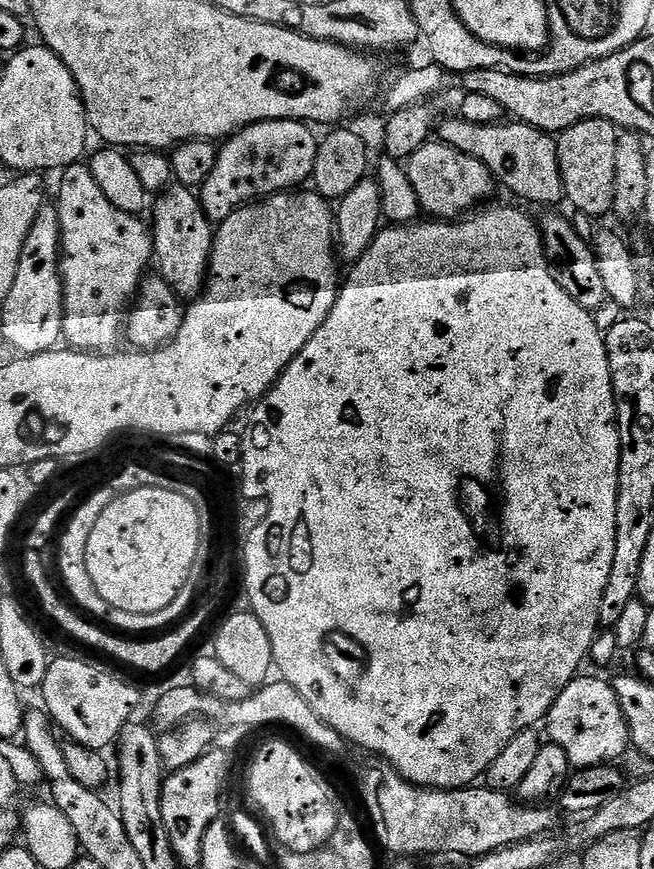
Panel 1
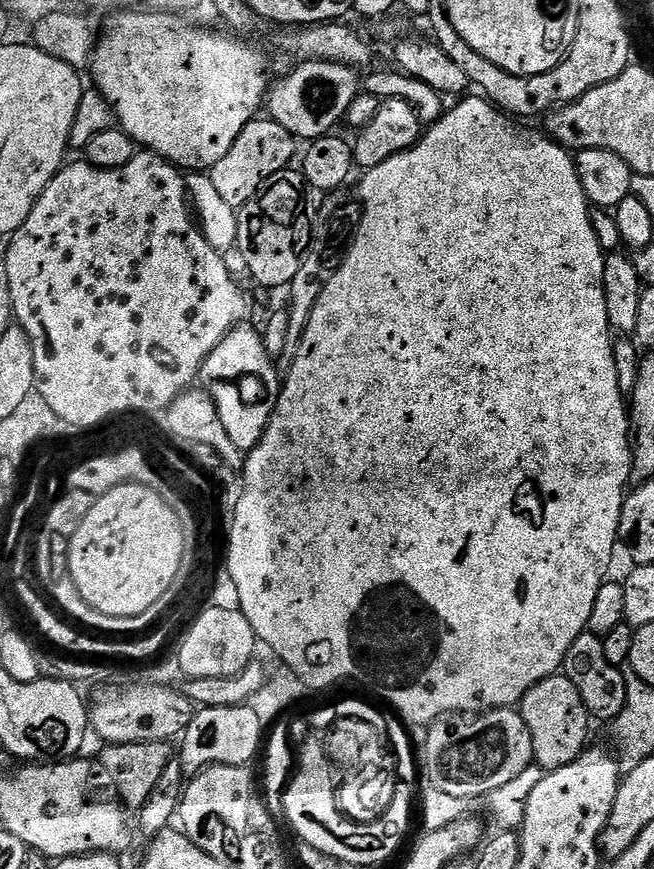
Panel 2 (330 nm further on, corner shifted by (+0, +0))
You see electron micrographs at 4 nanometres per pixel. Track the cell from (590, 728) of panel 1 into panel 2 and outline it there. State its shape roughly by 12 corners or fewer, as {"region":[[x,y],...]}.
{"region":[[568,676],[535,684],[518,711],[541,769],[589,747],[590,717]]}

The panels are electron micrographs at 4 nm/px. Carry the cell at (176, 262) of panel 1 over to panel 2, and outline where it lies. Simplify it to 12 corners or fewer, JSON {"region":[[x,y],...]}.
{"region":[[237,326],[199,379],[242,453],[258,446],[282,387],[264,337]]}

